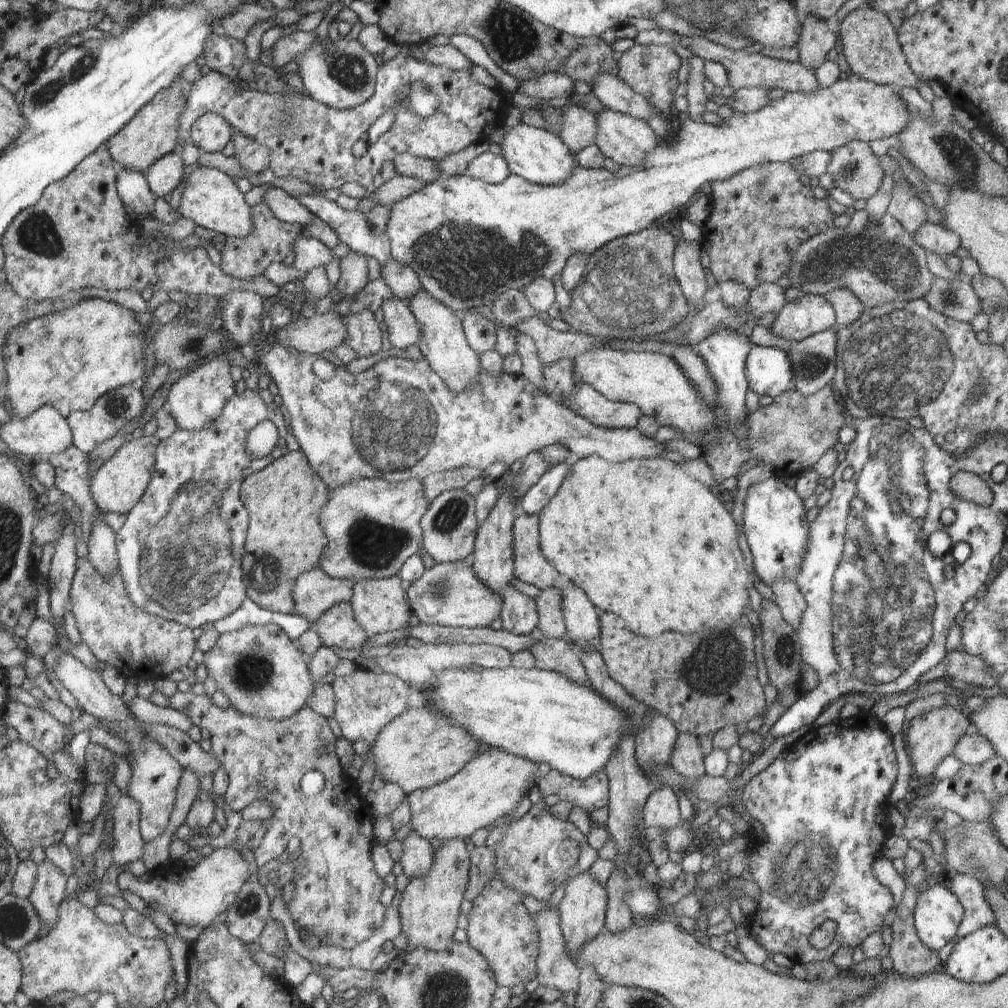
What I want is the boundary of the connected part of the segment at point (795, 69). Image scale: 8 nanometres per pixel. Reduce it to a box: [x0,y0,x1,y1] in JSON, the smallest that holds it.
[678,35,820,93]

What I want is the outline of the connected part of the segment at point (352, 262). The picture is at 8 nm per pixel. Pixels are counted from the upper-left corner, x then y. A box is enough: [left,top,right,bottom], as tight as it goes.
[336,250,369,299]

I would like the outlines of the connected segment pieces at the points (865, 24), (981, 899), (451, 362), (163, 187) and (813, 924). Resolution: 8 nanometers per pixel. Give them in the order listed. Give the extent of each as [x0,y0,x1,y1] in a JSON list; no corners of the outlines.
[[838,6,920,89],[947,873,997,940],[405,289,482,392],[142,151,184,199],[741,712,897,964]]

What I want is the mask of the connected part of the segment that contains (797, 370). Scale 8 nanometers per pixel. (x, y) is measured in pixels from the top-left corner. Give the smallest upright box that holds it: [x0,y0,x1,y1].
[749,321,837,396]

